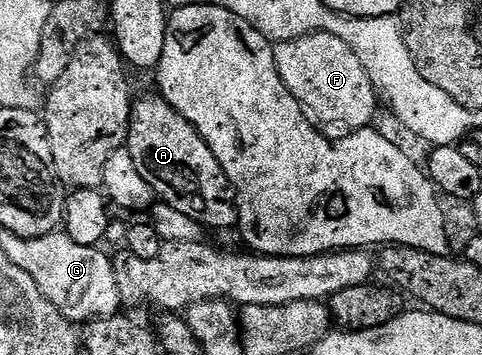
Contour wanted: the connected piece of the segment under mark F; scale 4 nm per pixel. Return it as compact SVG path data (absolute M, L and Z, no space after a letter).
M333 34L298 36L298 40L275 43L274 60L278 76L282 76L288 91L299 100L305 111L314 115L317 123L341 126L344 132L362 130L373 125L378 91L362 60L358 60L354 48L350 48L346 40L338 40L338 36Z

